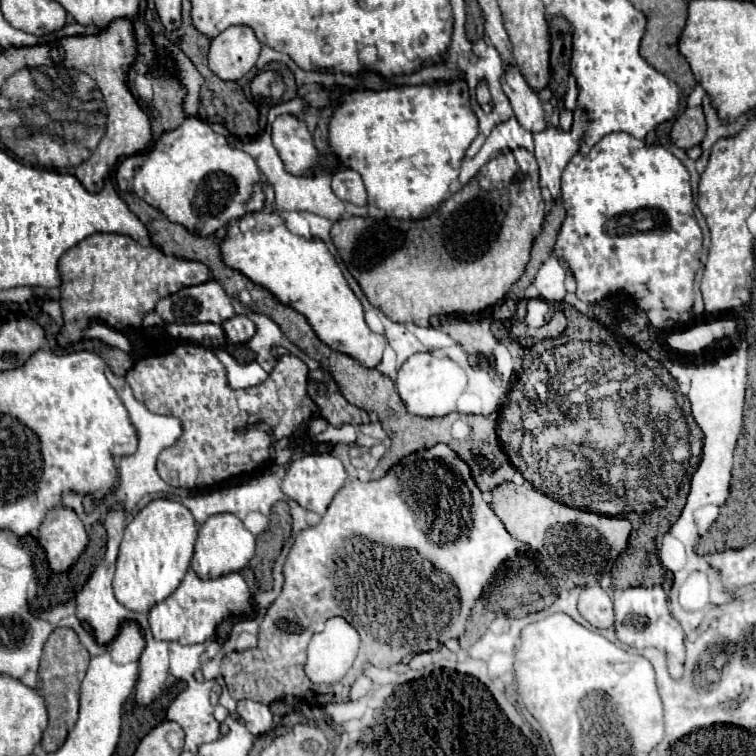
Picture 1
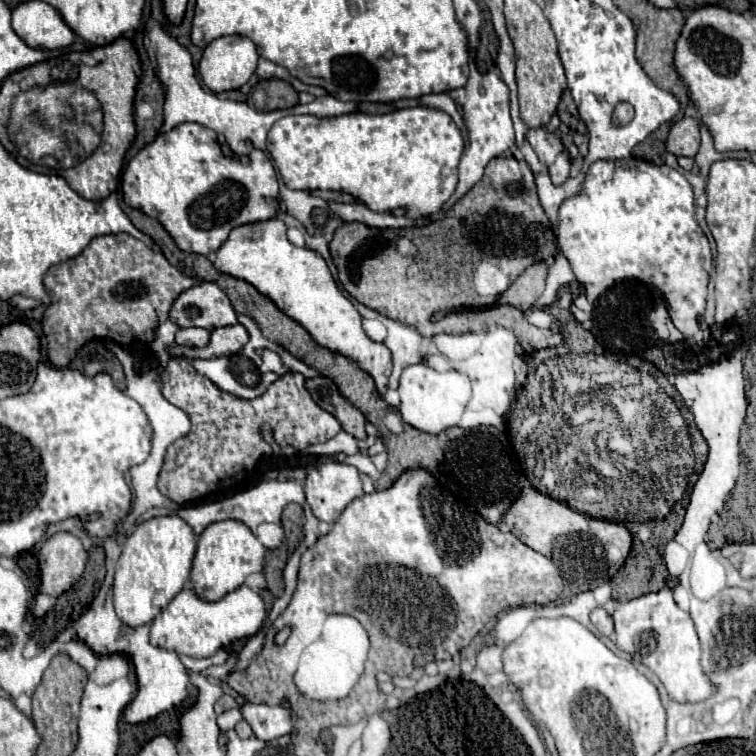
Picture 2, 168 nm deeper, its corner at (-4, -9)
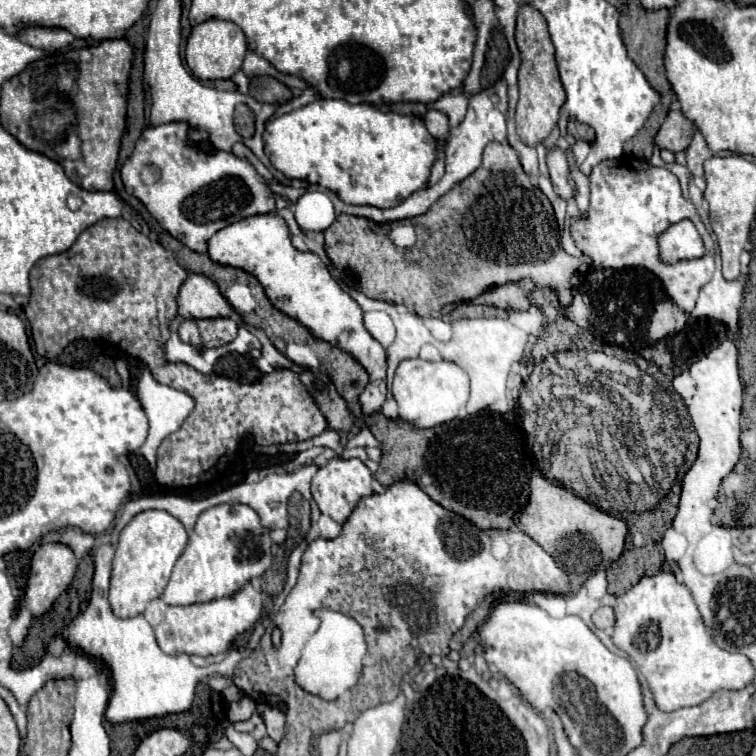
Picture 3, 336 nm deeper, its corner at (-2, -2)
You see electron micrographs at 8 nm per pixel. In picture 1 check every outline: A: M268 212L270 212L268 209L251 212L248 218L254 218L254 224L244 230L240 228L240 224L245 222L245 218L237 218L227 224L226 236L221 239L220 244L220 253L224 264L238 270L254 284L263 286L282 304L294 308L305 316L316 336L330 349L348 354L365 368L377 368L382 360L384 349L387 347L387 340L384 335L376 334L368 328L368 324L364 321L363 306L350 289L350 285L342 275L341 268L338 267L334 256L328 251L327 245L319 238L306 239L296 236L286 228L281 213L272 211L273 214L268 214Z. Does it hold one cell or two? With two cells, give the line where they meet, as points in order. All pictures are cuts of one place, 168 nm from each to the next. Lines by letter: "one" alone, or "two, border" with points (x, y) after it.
A: one

